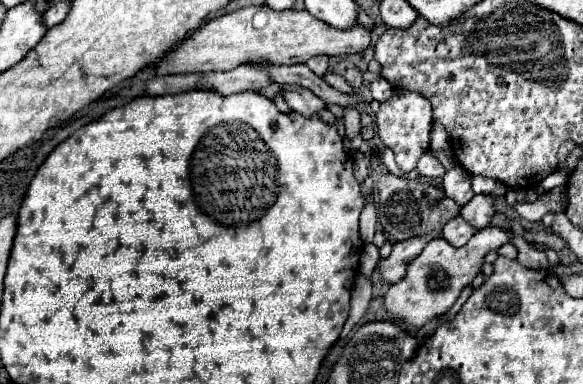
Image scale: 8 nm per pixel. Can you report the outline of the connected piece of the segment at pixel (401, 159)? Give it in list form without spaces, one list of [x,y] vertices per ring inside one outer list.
[[[396,90],[390,100],[380,104],[376,114],[376,126],[382,142],[394,150],[396,164],[402,172],[410,172],[416,168],[416,162],[430,144],[430,130],[432,130],[432,108],[428,100],[424,100],[418,92],[400,92]]]

